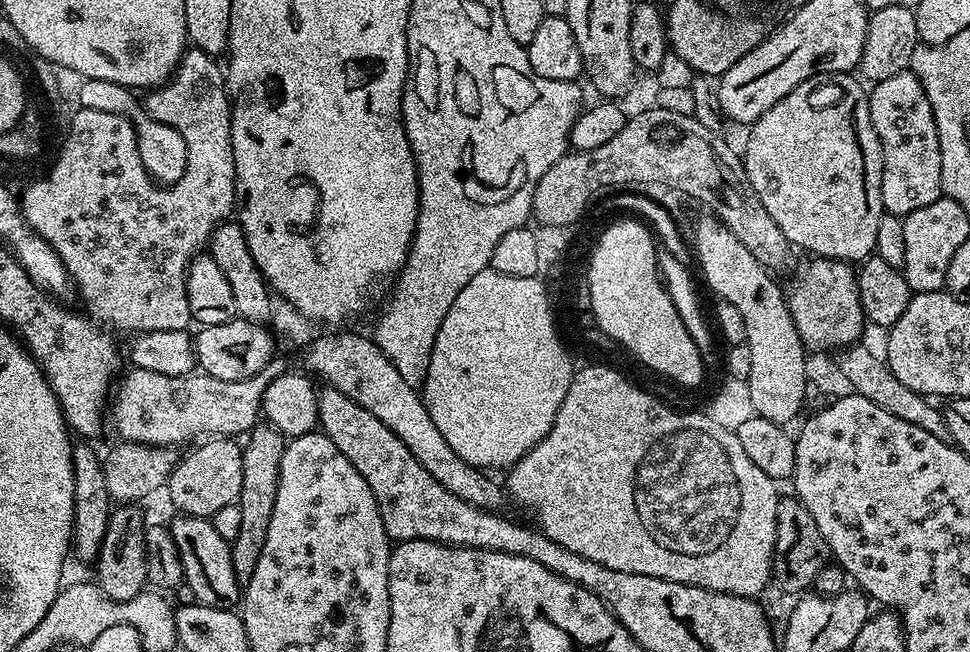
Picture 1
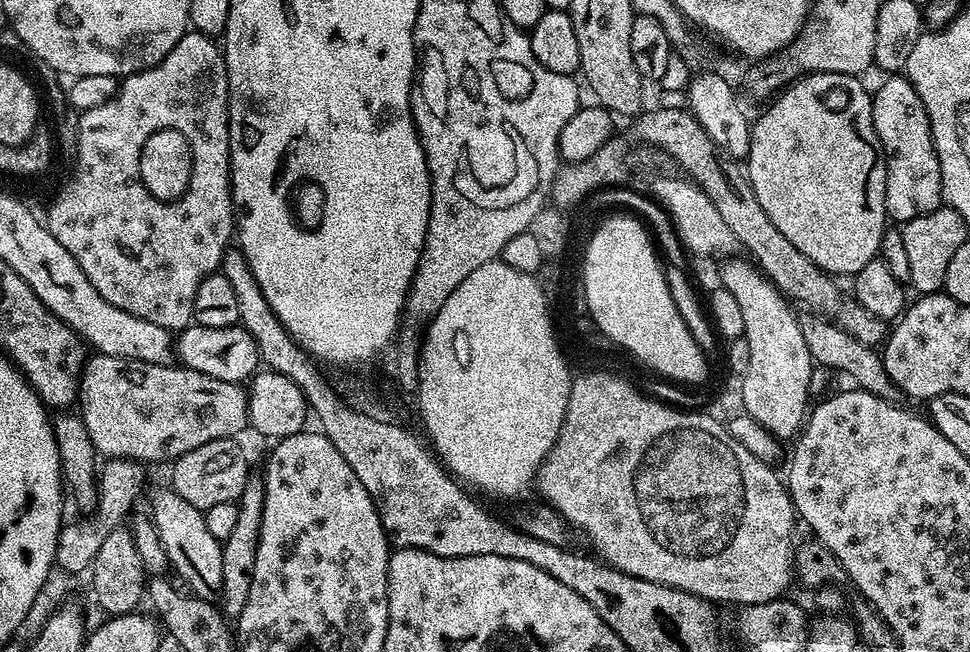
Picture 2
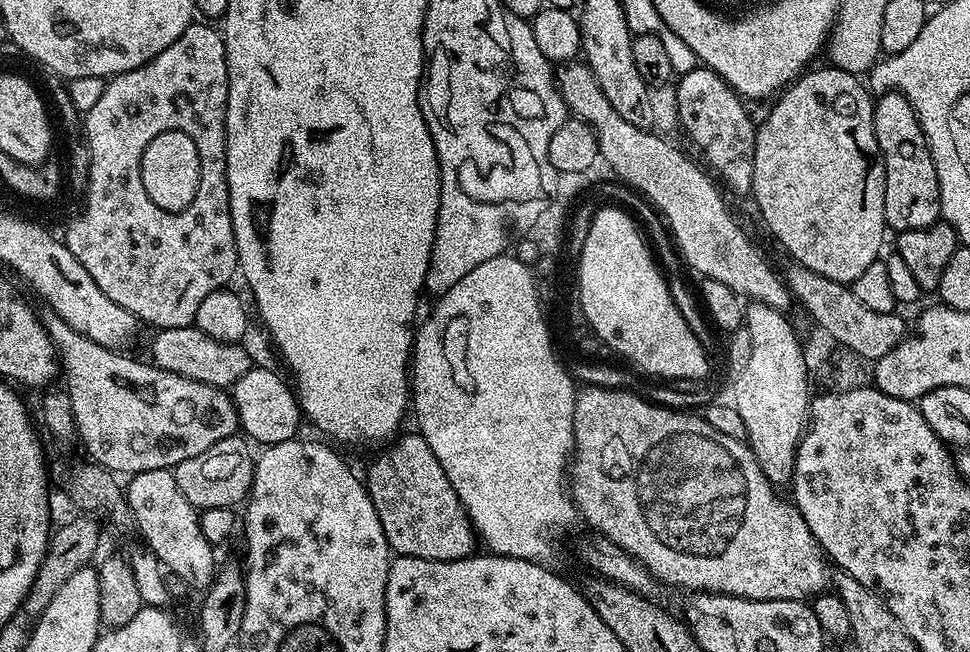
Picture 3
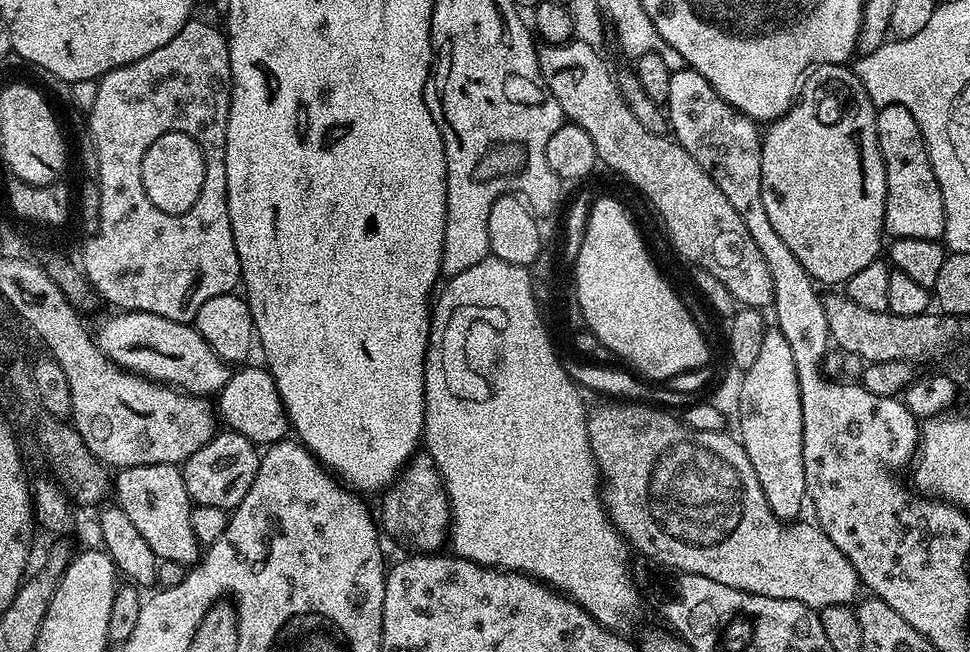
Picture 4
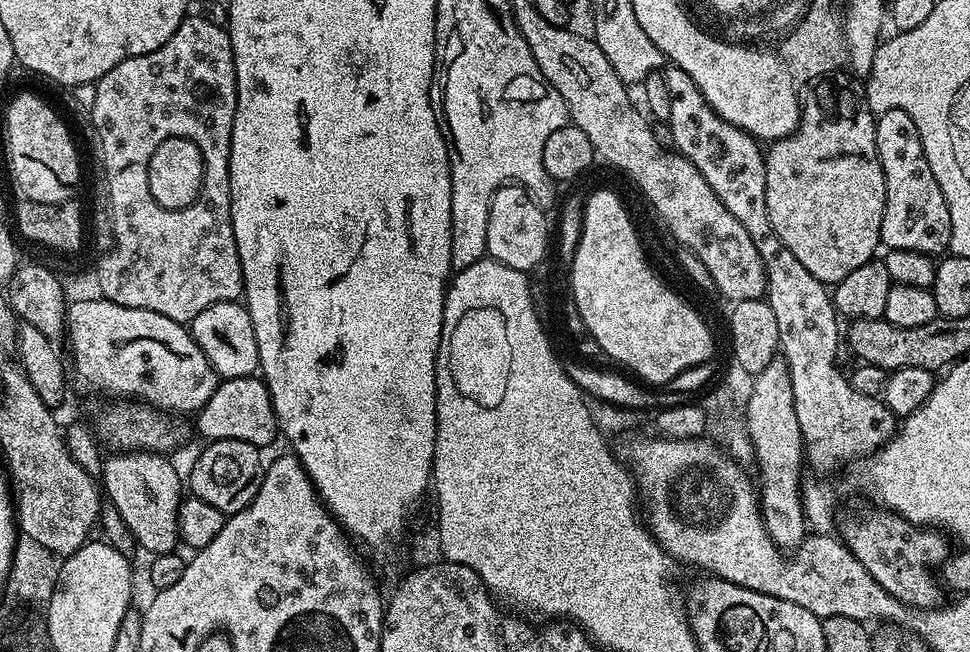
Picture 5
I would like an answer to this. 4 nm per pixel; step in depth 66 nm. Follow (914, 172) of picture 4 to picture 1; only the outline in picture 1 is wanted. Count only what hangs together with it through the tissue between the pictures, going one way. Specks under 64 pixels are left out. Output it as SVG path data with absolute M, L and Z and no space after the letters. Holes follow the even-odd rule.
M895 72L877 85L868 92L868 109L884 155L882 202L885 213L903 218L942 195L940 139L928 95L915 72Z

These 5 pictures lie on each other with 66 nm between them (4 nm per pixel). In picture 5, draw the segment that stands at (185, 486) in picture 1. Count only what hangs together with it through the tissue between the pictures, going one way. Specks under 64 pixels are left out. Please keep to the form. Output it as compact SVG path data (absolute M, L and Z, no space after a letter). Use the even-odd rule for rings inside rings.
M213 440L203 445L200 457L192 464L192 473L186 476L191 495L210 502L214 510L225 514L240 512L258 494L265 465L260 464L261 449L241 440Z

